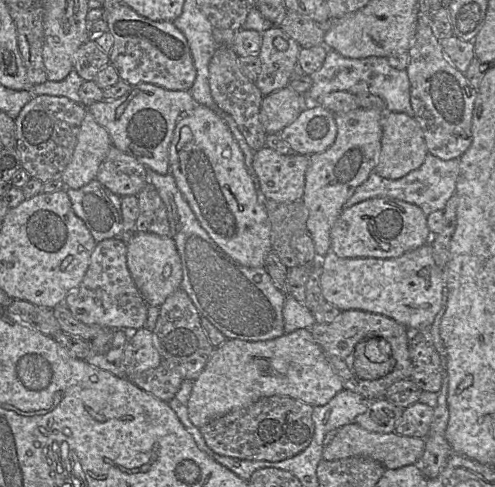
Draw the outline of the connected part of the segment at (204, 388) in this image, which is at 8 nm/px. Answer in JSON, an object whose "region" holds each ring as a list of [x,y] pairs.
{"region":[[[300,328],[266,341],[227,339],[214,348],[203,371],[193,381],[188,417],[200,428],[231,411],[264,397],[287,396],[313,407],[327,404],[343,388],[310,329]]]}

